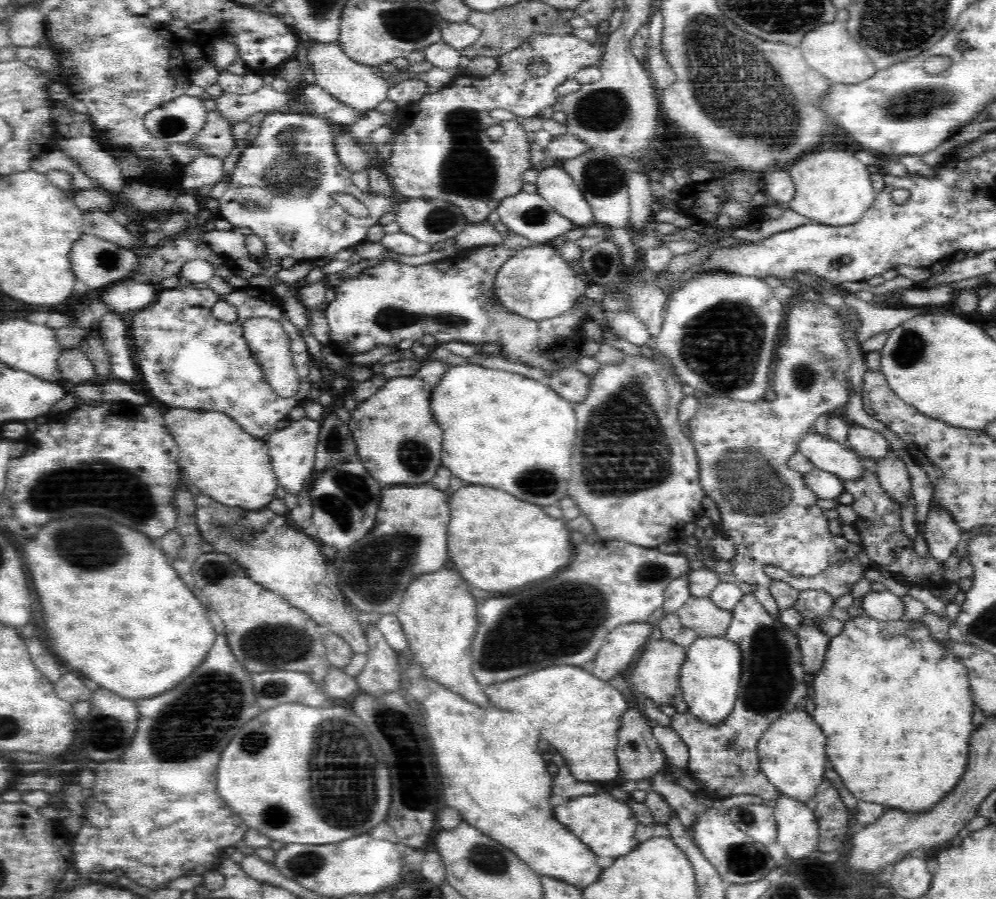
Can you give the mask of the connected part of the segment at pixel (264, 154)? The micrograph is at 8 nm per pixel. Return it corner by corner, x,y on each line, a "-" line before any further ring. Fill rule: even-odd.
273,112
268,113
263,123
260,127
260,132
258,138
249,145
246,150
241,154
239,161
236,163
235,169
233,173
228,178
229,180
229,188
226,192
218,199
219,200
219,213
218,216
224,220
228,220
230,224
232,224
233,228
244,228
248,227
252,229
252,232
256,234
256,236
260,236
265,244
265,250
262,255
259,257
255,257
255,260
267,266
270,260
280,260
282,258
286,258
286,256
290,256
290,258
295,258
297,261
301,260
315,260
320,259
325,256
332,256
338,254
340,250
346,250
350,248
350,246
356,246
361,244
363,241
366,241
366,234
368,234
368,228
370,226
374,226
374,224
378,224
380,218
384,216
384,214
388,214
388,212
393,212
396,209
396,206
399,203
398,197
386,196
382,193
376,193
374,191
365,191
358,189
354,183
352,183
352,171
349,171
339,160
337,151
336,151
336,135
332,131
332,126
330,125
330,120
326,120
326,117
310,115
307,112
303,112
301,114
284,114
284,112
-
242,186
260,186
260,188
264,188
268,190
268,198
270,198
270,202
266,204
266,200
263,202
256,202
252,200
248,200
244,198
246,196
246,190
242,190
-
338,194
352,194
354,198
358,198
366,208
368,208
369,215
367,217
354,217
352,214
349,214
338,202
336,202
336,198
334,196
338,196

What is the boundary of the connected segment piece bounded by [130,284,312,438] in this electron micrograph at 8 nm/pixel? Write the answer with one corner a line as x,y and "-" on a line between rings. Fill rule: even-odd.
182,285
171,289
160,289
153,304
147,308
140,309
130,320
130,334
132,344
134,344
135,363
138,371
142,374
144,386
148,388
148,394
154,396
158,402
164,402
167,408
190,408
190,409
220,409
233,417
246,432
252,433
254,437
261,438
266,434
271,434
276,428
276,424
289,416
292,408
302,405
306,401
308,393
312,387
310,381
310,358
308,345
302,340
302,333
298,331
298,326
290,323
284,315
284,309
278,306
274,298
264,300
260,292
254,290
233,290
229,294
218,295
208,286
204,285
204,290
196,288
182,288
-
220,300
227,303
238,302
238,318
236,322
222,322
216,320
212,315
212,308
-
268,317
283,325
284,331
291,341
292,361
296,366
299,375
300,388
292,398
282,398
278,396
272,387
264,381
264,371
262,366
253,357
244,340
244,322
250,318

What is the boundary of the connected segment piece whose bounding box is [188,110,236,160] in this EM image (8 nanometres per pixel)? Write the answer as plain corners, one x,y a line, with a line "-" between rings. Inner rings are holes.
215,110
207,114
206,126
198,132
198,136
188,142
199,145
208,154
217,156
220,160
226,160
236,140
232,133
232,126
222,117
220,111

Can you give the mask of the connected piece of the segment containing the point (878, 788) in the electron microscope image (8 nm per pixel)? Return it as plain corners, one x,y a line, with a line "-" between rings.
864,614
862,618
852,618
846,622
844,630
838,636
831,637
825,663
821,670
814,675
813,688
815,709
813,719
816,724
822,726
826,734
826,756
828,756
829,768
834,768
834,772
842,778
844,788
854,796
856,802
868,802
874,805
882,805
886,809
902,808
907,812
926,812
934,804
938,804
942,798
946,797
952,789
959,784
966,762
969,758
968,746
970,746
971,733
973,732
973,691
969,685
969,671
962,663
952,660
950,656
940,659
938,664
932,664
922,658
920,642
912,642
906,638
908,626
900,620
878,620
877,617

